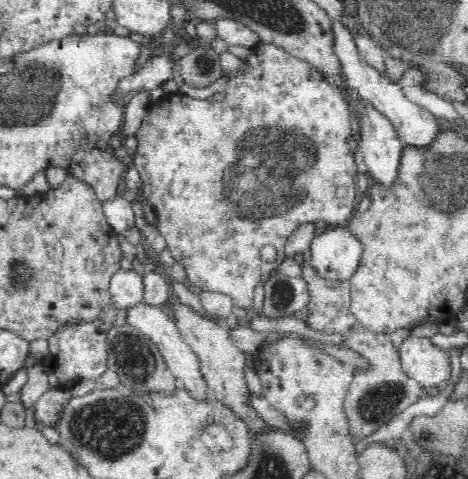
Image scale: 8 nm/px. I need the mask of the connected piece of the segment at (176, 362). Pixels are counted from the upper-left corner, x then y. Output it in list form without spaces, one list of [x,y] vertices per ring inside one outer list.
[[[142,300],[122,308],[124,314],[126,313],[126,325],[138,329],[138,332],[146,335],[156,346],[160,349],[163,360],[168,365],[171,374],[175,378],[184,382],[185,388],[192,396],[197,398],[204,398],[211,395],[207,392],[207,386],[202,381],[204,377],[198,368],[198,357],[192,353],[190,347],[184,343],[184,339],[178,334],[178,329],[175,327],[174,321],[170,318],[168,310],[163,306],[154,306]]]

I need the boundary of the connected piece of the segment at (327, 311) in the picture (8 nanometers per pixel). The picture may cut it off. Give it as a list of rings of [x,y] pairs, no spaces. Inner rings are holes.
[[[310,262],[301,266],[299,278],[307,285],[306,304],[302,306],[306,310],[306,326],[322,336],[334,336],[334,347],[358,357],[356,364],[350,364],[352,380],[344,403],[354,438],[374,434],[380,426],[394,420],[406,407],[418,402],[420,398],[428,398],[426,387],[406,374],[399,347],[390,335],[387,332],[374,332],[357,321],[350,310],[349,281],[326,280]]]

